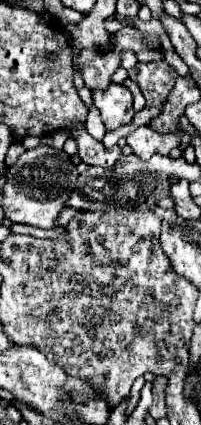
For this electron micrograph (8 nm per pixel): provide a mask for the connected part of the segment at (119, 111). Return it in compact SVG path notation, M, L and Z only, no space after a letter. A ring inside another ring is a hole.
M112 85L108 91L92 91L94 105L98 107L106 129L118 129L134 117L132 93L124 85Z

